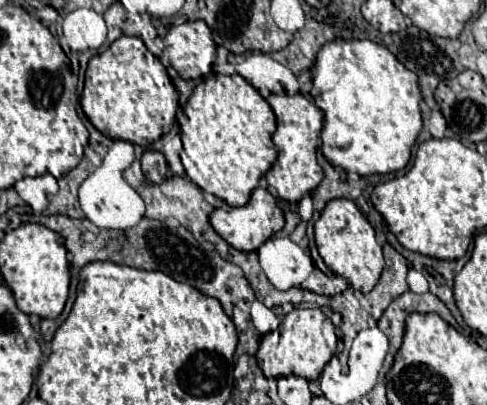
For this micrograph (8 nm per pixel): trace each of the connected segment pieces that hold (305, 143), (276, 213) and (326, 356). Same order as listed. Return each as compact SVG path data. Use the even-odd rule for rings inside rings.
M272 94L268 98L268 104L272 106L276 114L276 124L278 124L276 132L272 134L272 140L278 150L278 158L266 174L266 182L270 188L274 188L280 200L300 202L304 196L310 196L324 178L324 172L316 162L316 150L320 144L324 114L314 102L310 102L302 94L296 94L296 96Z
M256 188L252 192L252 198L248 200L246 206L230 206L230 204L222 204L220 208L216 208L210 214L210 224L212 228L236 250L240 252L254 252L258 250L274 232L284 228L284 216L282 210L276 204L276 198L264 190L264 188Z
M294 308L290 314L284 316L282 328L262 336L260 348L256 352L256 360L266 378L282 378L294 374L306 380L316 380L322 374L322 368L334 356L336 342L338 342L336 328L322 310Z

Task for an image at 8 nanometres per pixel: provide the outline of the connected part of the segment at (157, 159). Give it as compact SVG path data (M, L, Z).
M146 150L140 162L142 162L142 172L144 172L144 176L146 176L152 184L160 184L160 182L166 178L166 174L168 174L168 164L166 164L166 158L164 158L160 152Z

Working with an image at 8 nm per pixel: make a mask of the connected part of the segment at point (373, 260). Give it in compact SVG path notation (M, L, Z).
M346 198L330 200L326 204L326 208L322 210L318 222L314 224L314 232L316 232L316 246L318 246L318 252L324 260L324 264L334 274L346 278L354 290L368 294L376 286L376 282L382 274L384 256L382 256L380 244L376 242L374 228L360 214L356 204Z

